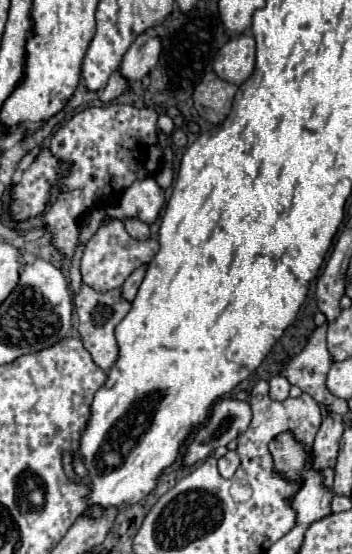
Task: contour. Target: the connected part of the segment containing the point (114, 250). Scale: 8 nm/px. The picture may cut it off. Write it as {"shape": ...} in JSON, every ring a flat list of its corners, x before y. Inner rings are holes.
{"shape":[[106,218,98,232,86,242,84,254,80,260,80,272,82,272,82,282,94,288,96,292,108,292,110,288,120,288,124,280,140,266,148,264,154,254,158,252,158,242,156,240,134,240,126,230,122,220]]}

